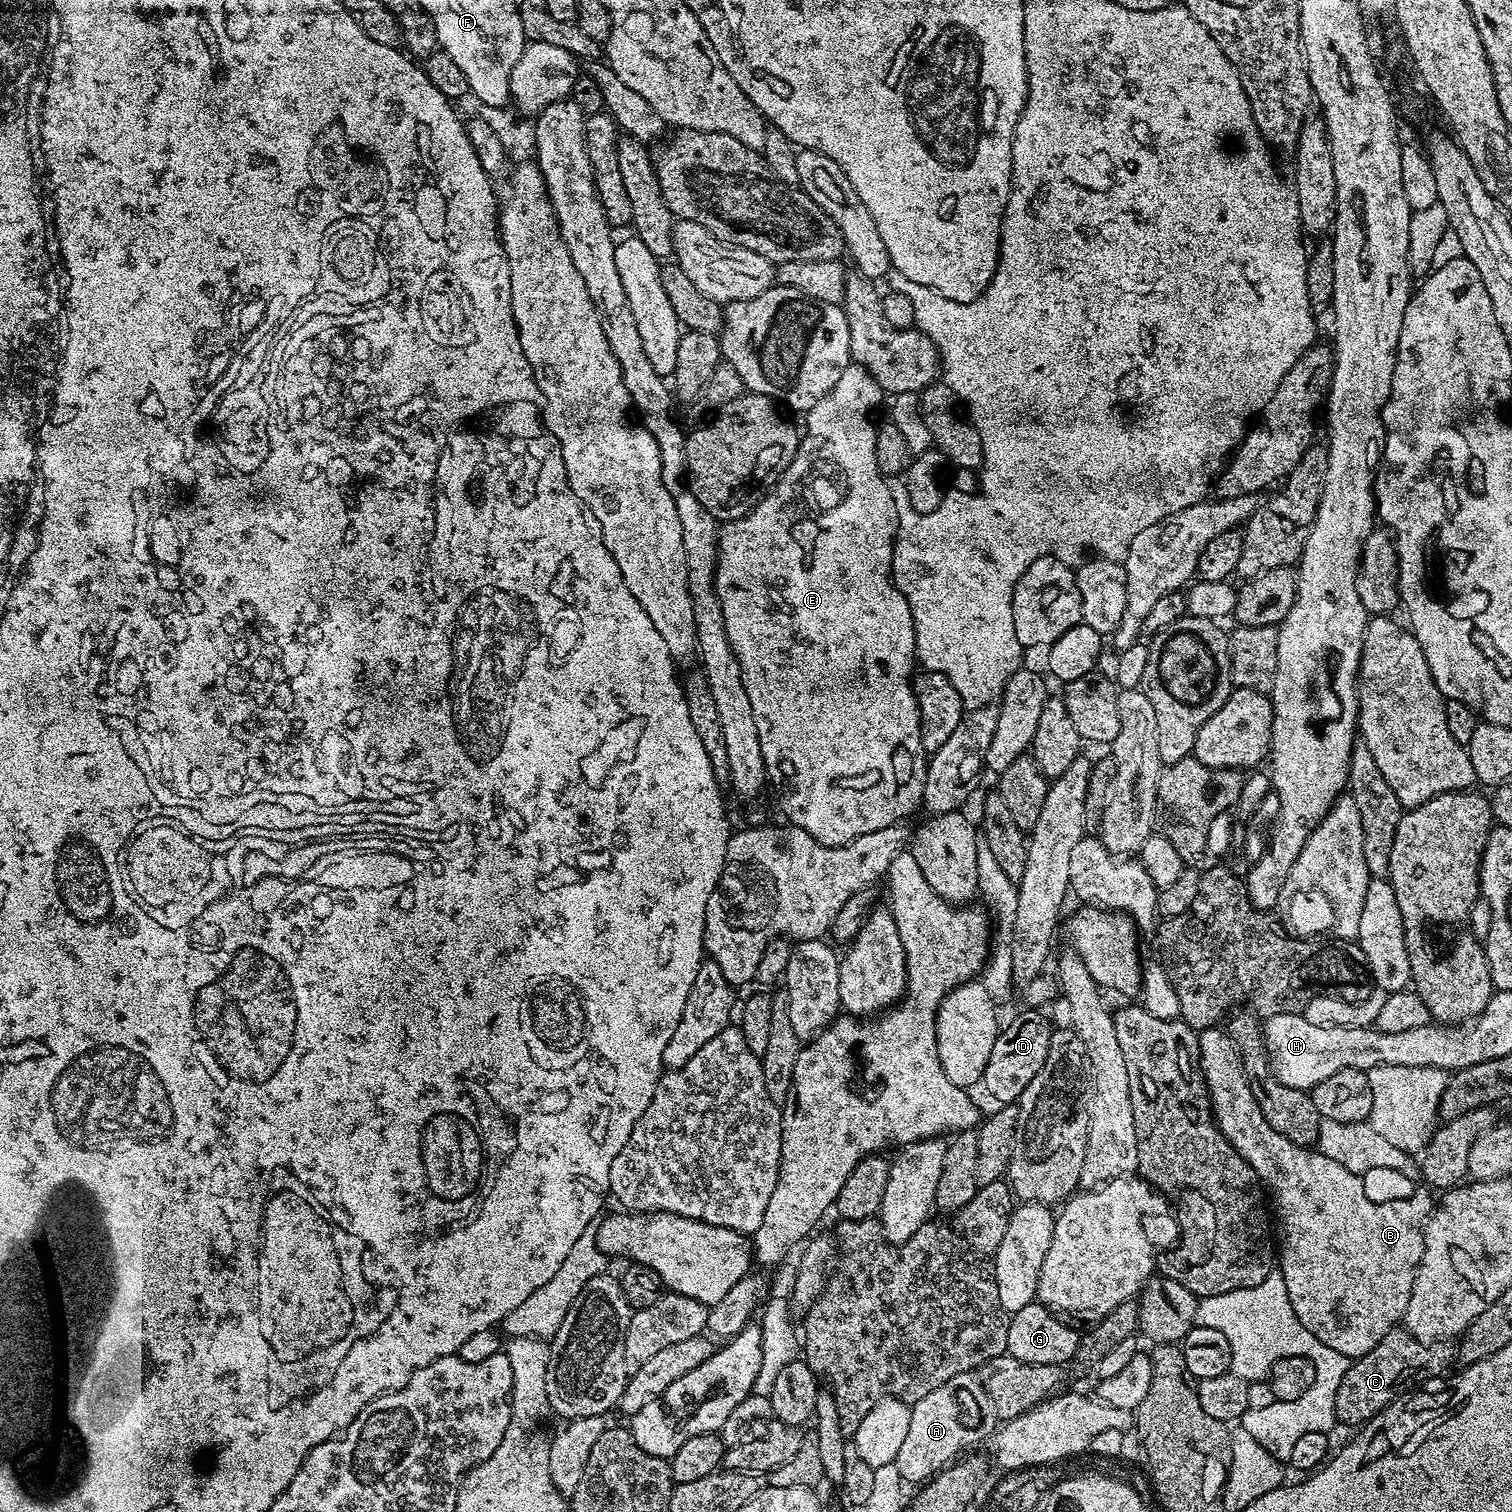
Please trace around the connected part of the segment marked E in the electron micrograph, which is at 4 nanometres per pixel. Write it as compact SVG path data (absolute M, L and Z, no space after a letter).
M849 363L842 378L834 382L834 390L830 390L830 394L826 394L826 398L822 398L803 417L800 445L780 481L764 499L756 503L752 512L737 520L727 521L719 529L716 553L716 593L722 606L722 622L726 626L726 638L742 670L742 686L746 686L750 710L754 710L767 779L780 791L780 808L791 827L806 830L810 838L826 846L839 848L862 834L874 834L874 830L907 821L907 816L921 807L928 769L926 753L920 741L918 702L912 689L914 665L917 663L914 618L906 598L892 581L892 546L901 524L889 481L879 472L875 457L878 424L872 421L872 415L880 404L880 398L882 391L871 374L860 364Z

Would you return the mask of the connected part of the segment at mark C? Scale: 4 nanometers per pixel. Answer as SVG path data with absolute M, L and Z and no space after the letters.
M1403 1326L1392 1328L1390 1334L1386 1334L1378 1346L1374 1346L1374 1350L1355 1357L1349 1363L1342 1382L1338 1382L1338 1394L1334 1394L1337 1421L1341 1425L1360 1426L1374 1419L1403 1392L1445 1375L1451 1369L1448 1367L1457 1363L1456 1349L1457 1345L1451 1339L1419 1340Z

